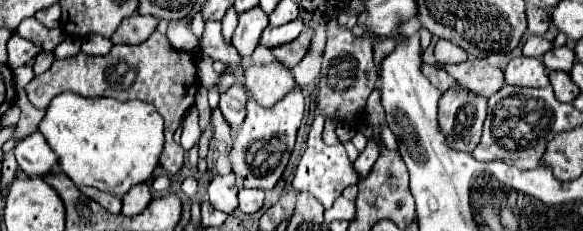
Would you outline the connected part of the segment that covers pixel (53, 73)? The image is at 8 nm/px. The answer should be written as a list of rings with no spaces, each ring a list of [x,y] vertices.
[[[156,31],[144,43],[116,45],[104,57],[92,57],[86,53],[78,53],[70,59],[54,61],[46,73],[42,73],[40,77],[34,77],[26,85],[28,99],[38,109],[48,109],[50,101],[64,91],[72,91],[82,97],[114,97],[118,101],[140,99],[140,101],[152,103],[158,109],[158,113],[164,117],[164,123],[166,123],[166,143],[164,143],[164,153],[162,153],[160,165],[170,173],[180,171],[180,167],[184,163],[184,149],[178,147],[172,137],[174,137],[174,131],[178,129],[184,113],[194,103],[196,63],[194,63],[192,53],[174,49],[168,43],[168,39]]]

